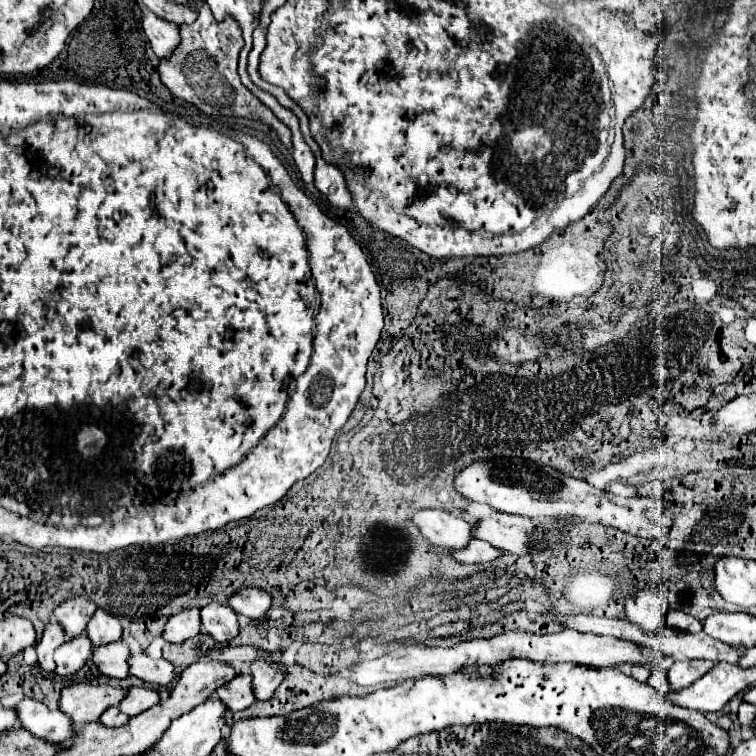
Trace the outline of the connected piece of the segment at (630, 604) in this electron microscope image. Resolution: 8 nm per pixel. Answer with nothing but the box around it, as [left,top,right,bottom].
[626,589,668,631]

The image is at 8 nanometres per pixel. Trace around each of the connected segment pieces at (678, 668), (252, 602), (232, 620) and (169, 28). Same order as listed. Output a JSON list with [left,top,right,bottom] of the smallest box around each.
[[668,659,714,691],[228,589,272,619],[200,603,240,643],[142,13,180,59]]

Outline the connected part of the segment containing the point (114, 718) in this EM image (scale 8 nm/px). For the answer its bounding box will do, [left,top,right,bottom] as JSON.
[98,707,128,727]

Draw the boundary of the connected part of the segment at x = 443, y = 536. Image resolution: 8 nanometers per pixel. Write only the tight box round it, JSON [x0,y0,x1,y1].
[412,509,474,551]

